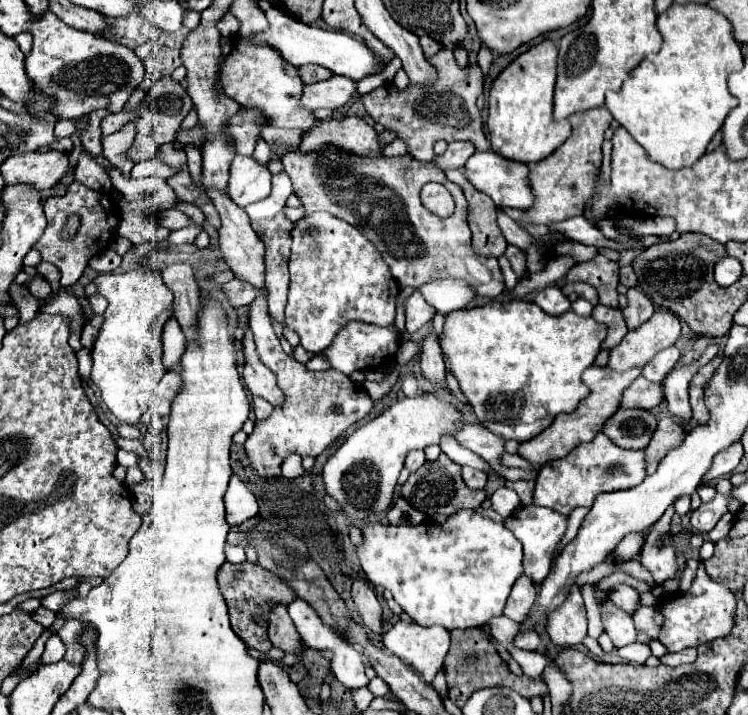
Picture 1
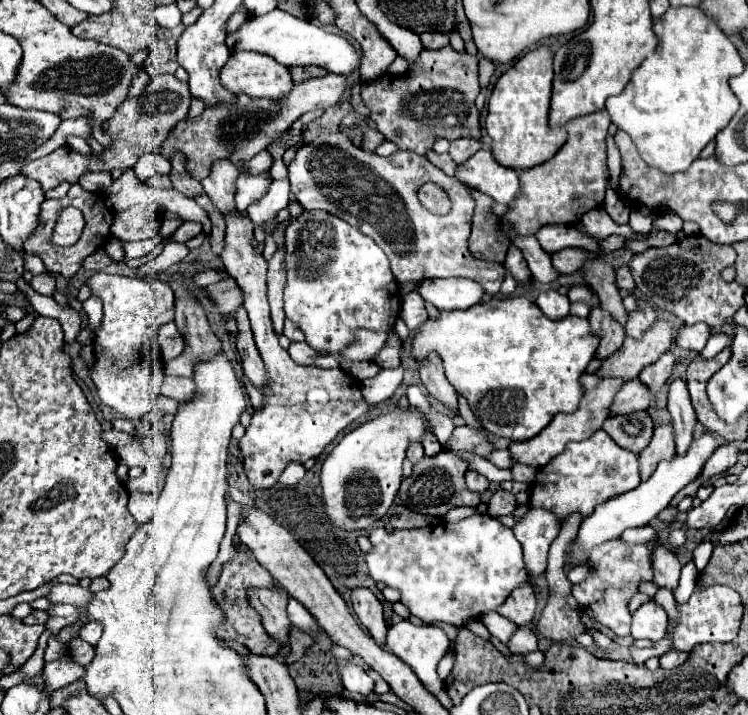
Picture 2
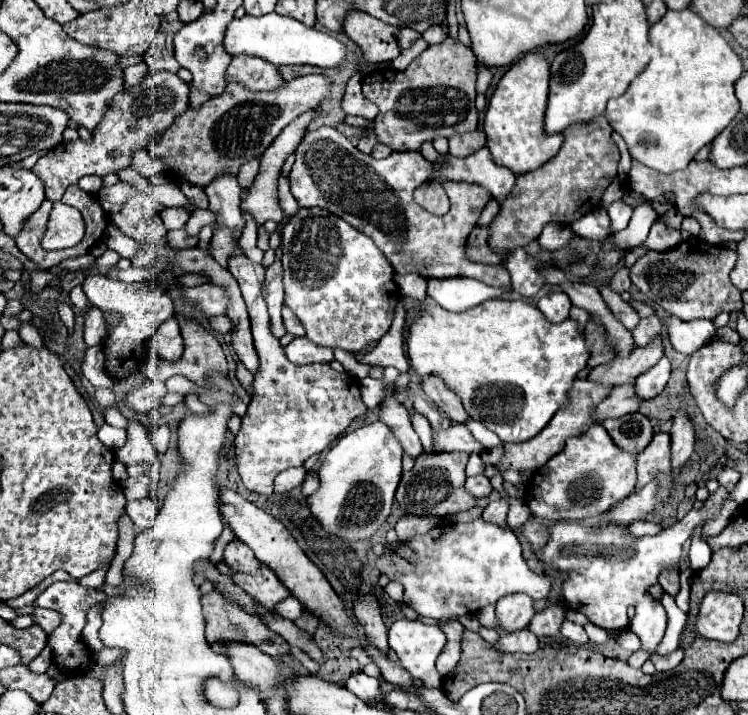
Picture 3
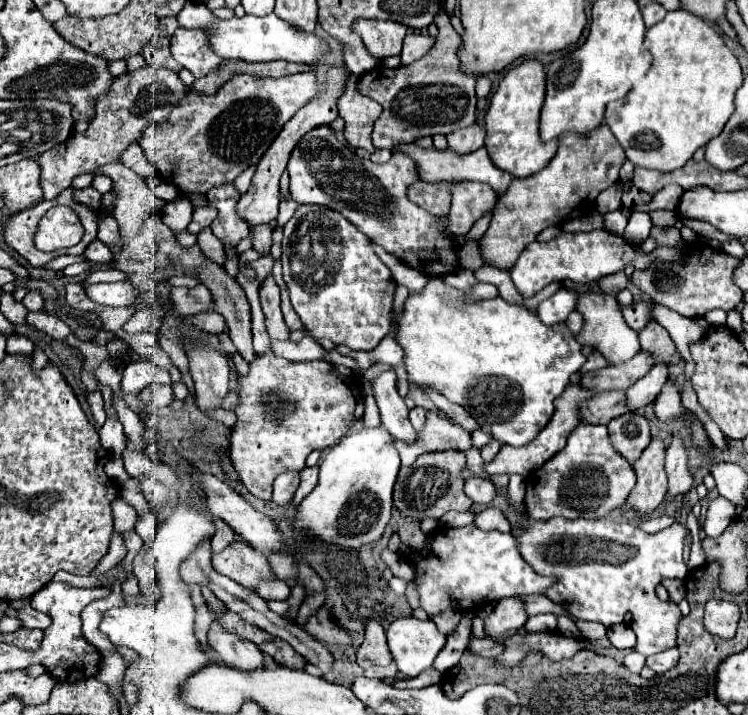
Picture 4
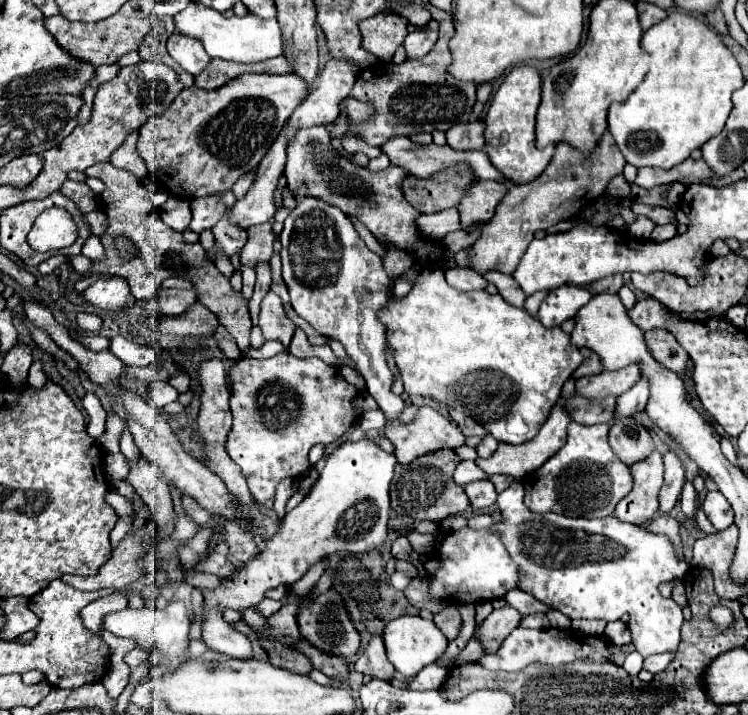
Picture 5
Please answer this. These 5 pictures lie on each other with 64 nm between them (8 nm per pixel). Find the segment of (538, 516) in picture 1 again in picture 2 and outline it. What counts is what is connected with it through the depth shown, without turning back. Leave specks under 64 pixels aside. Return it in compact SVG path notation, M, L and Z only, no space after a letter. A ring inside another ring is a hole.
M530 508L528 514L514 526L514 536L522 544L524 564L532 578L544 574L548 548L560 532L560 520L542 508Z

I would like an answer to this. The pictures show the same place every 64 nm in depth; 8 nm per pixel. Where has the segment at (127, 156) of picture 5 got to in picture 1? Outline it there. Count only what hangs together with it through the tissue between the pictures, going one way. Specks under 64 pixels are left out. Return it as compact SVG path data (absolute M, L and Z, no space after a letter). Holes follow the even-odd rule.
M152 158L152 160L144 160L144 162L138 162L134 164L132 168L132 178L144 178L144 176L160 176L160 178L170 178L176 170L166 166L162 160L158 158Z

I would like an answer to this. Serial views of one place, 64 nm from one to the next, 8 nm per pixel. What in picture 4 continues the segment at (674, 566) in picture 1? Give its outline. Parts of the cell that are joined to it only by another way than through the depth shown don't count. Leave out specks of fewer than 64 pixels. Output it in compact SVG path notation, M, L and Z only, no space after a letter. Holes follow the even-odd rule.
M664 580L662 582L666 586L666 590L670 592L670 600L672 602L680 602L684 598L684 582L682 580Z

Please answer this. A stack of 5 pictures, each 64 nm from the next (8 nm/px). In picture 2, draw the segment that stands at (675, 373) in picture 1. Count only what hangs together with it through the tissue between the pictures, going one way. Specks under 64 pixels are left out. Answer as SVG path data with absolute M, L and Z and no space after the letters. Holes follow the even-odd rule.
M722 331L715 332L710 336L706 346L701 351L701 355L706 359L710 359L723 348L730 346L732 344L732 340L732 337ZM684 380L670 382L670 394L668 394L668 412L672 416L672 428L674 428L674 440L676 440L676 454L688 452L688 444L694 440L694 428L696 428L696 414L690 404L690 394Z

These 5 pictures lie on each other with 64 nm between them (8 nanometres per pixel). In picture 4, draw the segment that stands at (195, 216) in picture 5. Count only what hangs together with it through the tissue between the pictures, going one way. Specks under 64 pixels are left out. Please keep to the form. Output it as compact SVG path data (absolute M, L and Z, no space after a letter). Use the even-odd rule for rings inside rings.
M198 206L198 208L194 208L194 216L192 216L192 222L188 226L188 232L198 234L202 228L210 226L214 218L216 218L216 210L212 206Z

